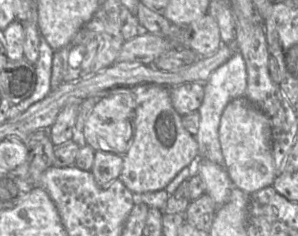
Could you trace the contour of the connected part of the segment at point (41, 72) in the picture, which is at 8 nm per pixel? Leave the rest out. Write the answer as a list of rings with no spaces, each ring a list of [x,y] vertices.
[[[41,35],[39,45],[39,58],[34,64],[36,74],[35,89],[31,96],[21,101],[17,106],[21,112],[31,105],[45,98],[51,91],[52,61],[54,50]]]

